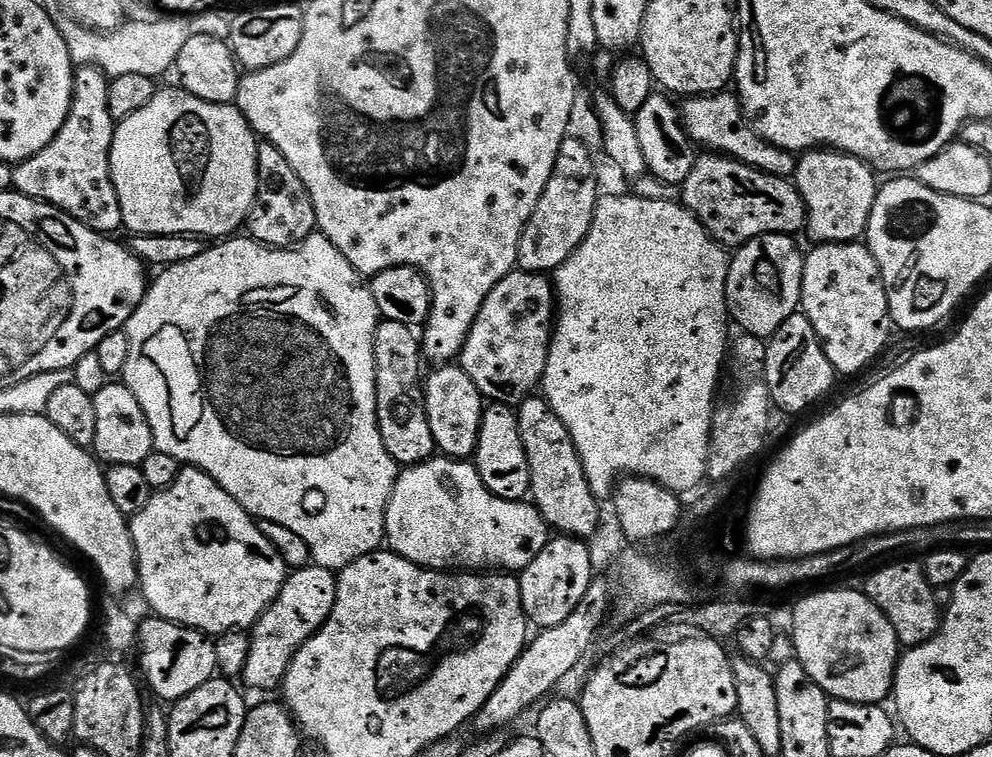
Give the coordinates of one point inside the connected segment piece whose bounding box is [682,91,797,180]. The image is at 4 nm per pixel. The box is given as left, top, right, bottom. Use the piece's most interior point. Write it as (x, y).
(717, 122)

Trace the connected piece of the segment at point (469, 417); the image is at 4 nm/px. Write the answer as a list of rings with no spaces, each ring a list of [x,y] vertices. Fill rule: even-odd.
[[[440,366],[437,372],[427,373],[423,381],[424,409],[430,422],[430,434],[434,434],[437,449],[453,460],[468,460],[475,457],[478,434],[482,430],[482,418],[486,401],[470,382],[470,378],[459,366]]]

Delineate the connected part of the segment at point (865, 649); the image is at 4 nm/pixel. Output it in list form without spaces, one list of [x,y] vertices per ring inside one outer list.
[[[836,588],[798,601],[792,612],[790,635],[796,648],[795,659],[832,700],[880,704],[887,696],[889,699],[902,645],[894,634],[894,626],[863,591]]]

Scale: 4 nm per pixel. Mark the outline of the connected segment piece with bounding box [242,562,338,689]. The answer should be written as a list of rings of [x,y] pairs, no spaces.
[[[314,562],[309,564],[307,568],[295,569],[289,575],[278,594],[278,598],[274,598],[274,602],[259,616],[250,629],[252,638],[250,642],[250,658],[246,658],[246,670],[242,677],[243,683],[248,683],[252,688],[279,689],[281,687],[284,675],[294,658],[294,654],[298,654],[300,647],[330,618],[336,601],[337,579],[337,573],[333,569],[323,568]]]

